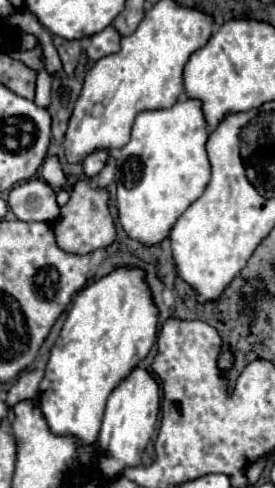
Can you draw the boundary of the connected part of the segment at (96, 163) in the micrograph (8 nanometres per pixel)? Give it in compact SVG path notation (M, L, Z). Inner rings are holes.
M96 151L96 153L88 155L88 157L84 159L84 163L82 163L84 173L86 173L88 177L96 177L96 175L104 169L104 165L106 165L108 157L110 157L110 153L108 153L108 151ZM100 157L102 157L102 159L100 159Z

